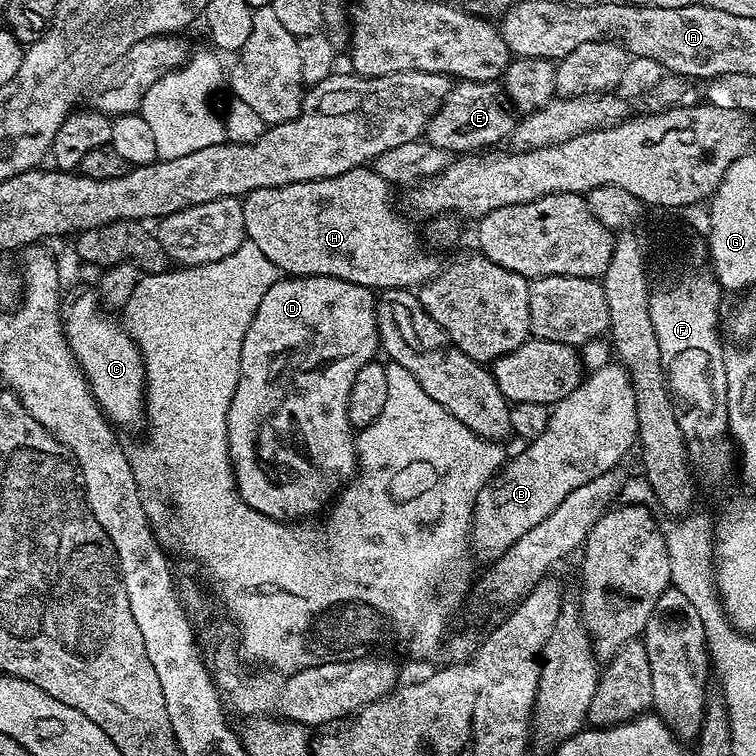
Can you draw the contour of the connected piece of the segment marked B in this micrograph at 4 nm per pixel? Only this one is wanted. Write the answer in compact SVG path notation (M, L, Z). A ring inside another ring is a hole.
M611 362L597 372L591 372L581 379L580 385L566 398L551 405L546 430L538 434L538 438L523 445L524 449L516 457L509 459L504 467L493 476L478 494L476 505L472 511L472 535L470 548L485 562L493 562L510 549L518 538L526 531L542 522L542 518L550 518L558 506L562 506L562 498L578 486L586 486L590 478L598 478L598 474L606 474L617 467L616 464L628 451L633 451L638 440L636 431L636 395L626 369L619 363Z

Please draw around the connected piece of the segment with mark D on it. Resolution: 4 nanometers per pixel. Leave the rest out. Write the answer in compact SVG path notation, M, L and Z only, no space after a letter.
M299 276L277 280L263 295L243 339L239 382L228 411L228 449L232 459L232 473L236 479L236 491L244 499L246 506L256 510L258 514L266 514L281 522L300 522L305 519L303 516L312 516L320 511L323 513L333 503L337 493L355 477L358 471L357 449L354 429L348 417L348 399L357 380L358 370L373 363L375 356L372 355L378 352L379 348L380 335L376 329L376 300L373 289L329 276Z

